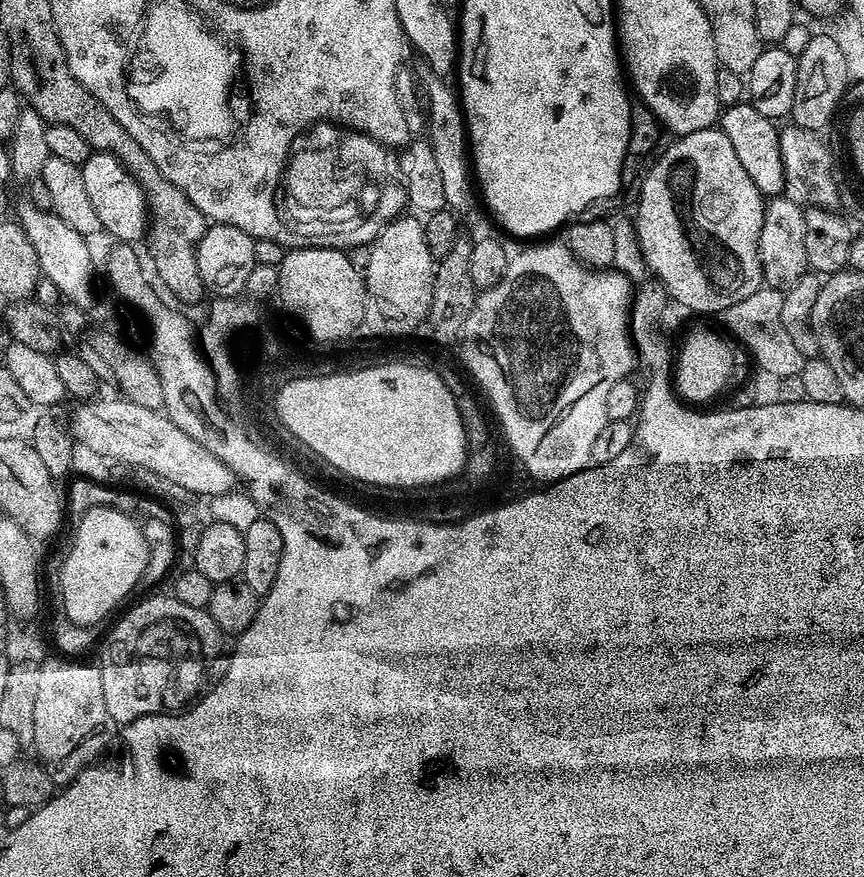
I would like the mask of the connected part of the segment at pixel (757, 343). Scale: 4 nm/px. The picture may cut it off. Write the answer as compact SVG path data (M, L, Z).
M762 286L750 294L750 298L742 298L742 302L734 302L722 314L724 324L748 347L750 355L756 359L755 367L759 370L770 370L770 374L798 376L806 357L798 354L798 346L786 334L786 326L782 326L782 302L784 292L779 288Z

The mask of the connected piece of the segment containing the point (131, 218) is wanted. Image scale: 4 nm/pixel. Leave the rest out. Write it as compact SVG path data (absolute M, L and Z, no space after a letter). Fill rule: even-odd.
M93 150L90 158L80 165L82 182L86 185L86 194L98 213L100 227L105 233L109 232L116 242L139 242L142 238L143 211L148 206L142 186L122 166L122 162L114 154Z

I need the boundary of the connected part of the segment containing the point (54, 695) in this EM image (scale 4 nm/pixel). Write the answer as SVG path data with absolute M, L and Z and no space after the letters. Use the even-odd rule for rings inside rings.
M72 658L55 659L56 660L48 660L45 664L41 663L38 667L38 694L34 697L34 730L36 731L36 743L39 744L41 756L44 756L45 760L49 760L50 766L53 767L55 781L59 786L63 786L70 783L83 768L89 767L89 765L99 757L96 755L98 755L115 736L117 739L118 726L114 722L114 718L110 718L110 710L106 710L106 697L102 695L102 674L100 673L99 667L92 665L91 668L90 665L80 664L84 662L77 662Z

